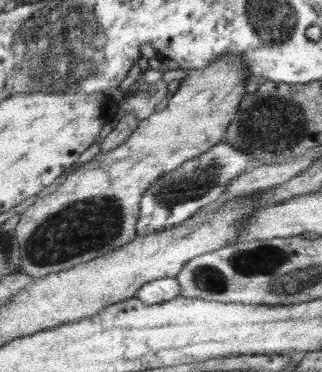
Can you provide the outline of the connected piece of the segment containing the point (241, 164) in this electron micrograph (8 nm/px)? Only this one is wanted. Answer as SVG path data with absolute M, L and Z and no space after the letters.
M222 140L205 154L186 161L177 170L166 173L145 191L141 201L141 218L137 225L138 236L150 235L172 225L184 223L186 219L197 215L202 208L213 204L214 200L223 198L226 182L240 172L250 170L252 166L254 163L246 155L246 151Z

